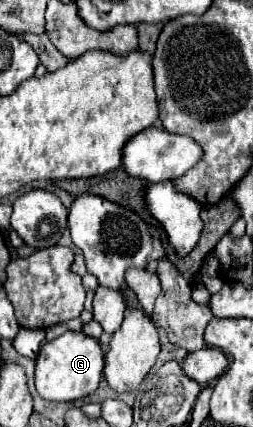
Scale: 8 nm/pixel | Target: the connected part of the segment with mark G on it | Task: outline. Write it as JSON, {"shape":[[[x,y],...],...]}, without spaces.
{"shape":[[[67,331],[61,337],[43,345],[35,367],[35,389],[47,401],[75,401],[83,399],[99,387],[103,377],[105,353],[97,339],[85,335],[83,331]]]}

